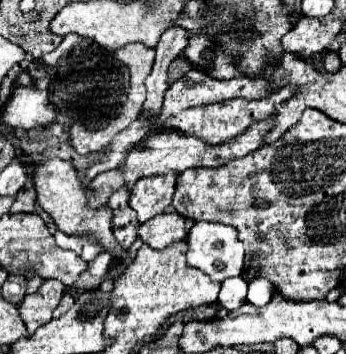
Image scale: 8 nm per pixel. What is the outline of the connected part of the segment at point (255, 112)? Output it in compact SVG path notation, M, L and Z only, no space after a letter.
M283 86L281 90L273 92L269 98L263 100L247 100L247 98L235 98L229 102L217 102L217 104L205 104L205 106L195 106L195 108L187 108L181 114L177 114L175 118L169 118L169 122L165 126L159 128L175 128L181 130L183 134L195 136L207 144L221 144L225 140L231 140L239 134L243 134L249 126L271 120L277 116L277 104L283 104L285 100L289 100L293 94L297 92L297 86Z

